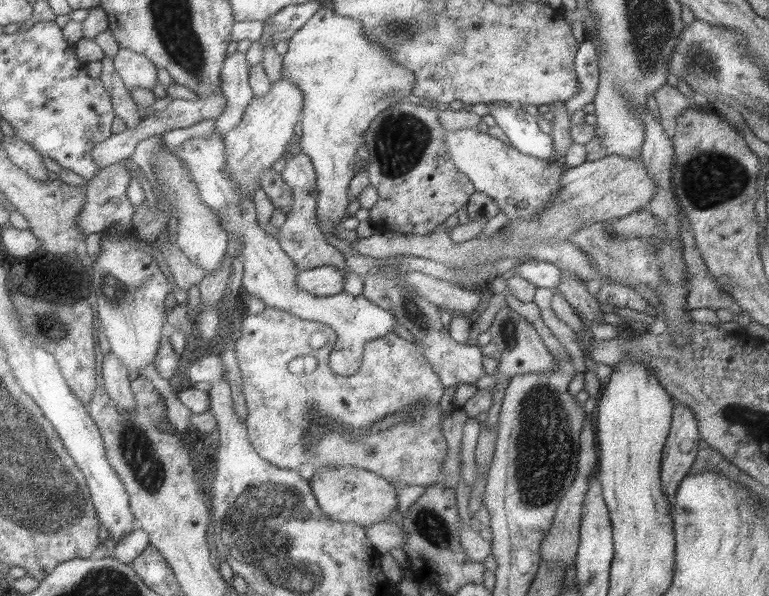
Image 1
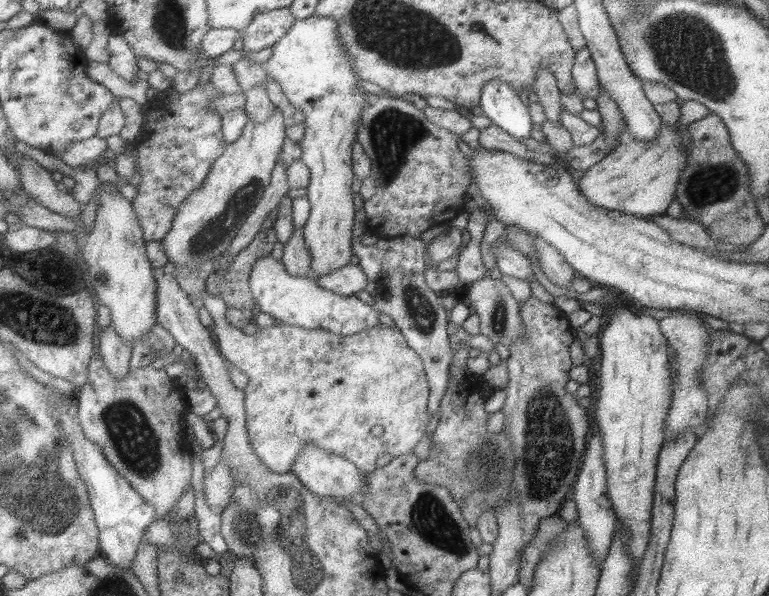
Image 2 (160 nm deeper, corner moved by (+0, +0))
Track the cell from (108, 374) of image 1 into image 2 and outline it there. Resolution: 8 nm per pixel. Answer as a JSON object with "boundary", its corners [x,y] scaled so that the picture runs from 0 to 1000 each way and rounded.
{"boundary":[[[144,542],[139,550],[127,557],[129,577],[126,591],[134,604],[134,614],[139,617],[139,624],[150,636],[160,636],[168,624],[169,589],[172,579],[163,570],[157,570],[150,557]]]}

